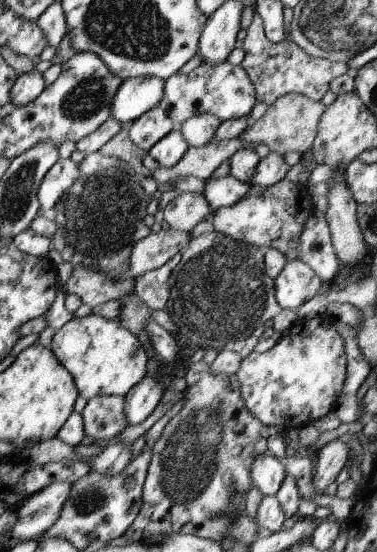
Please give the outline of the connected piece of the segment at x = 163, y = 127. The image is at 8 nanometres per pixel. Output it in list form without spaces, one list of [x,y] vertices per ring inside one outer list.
[[[158,106],[152,107],[128,125],[129,139],[144,152],[148,152],[158,140],[177,128]]]

